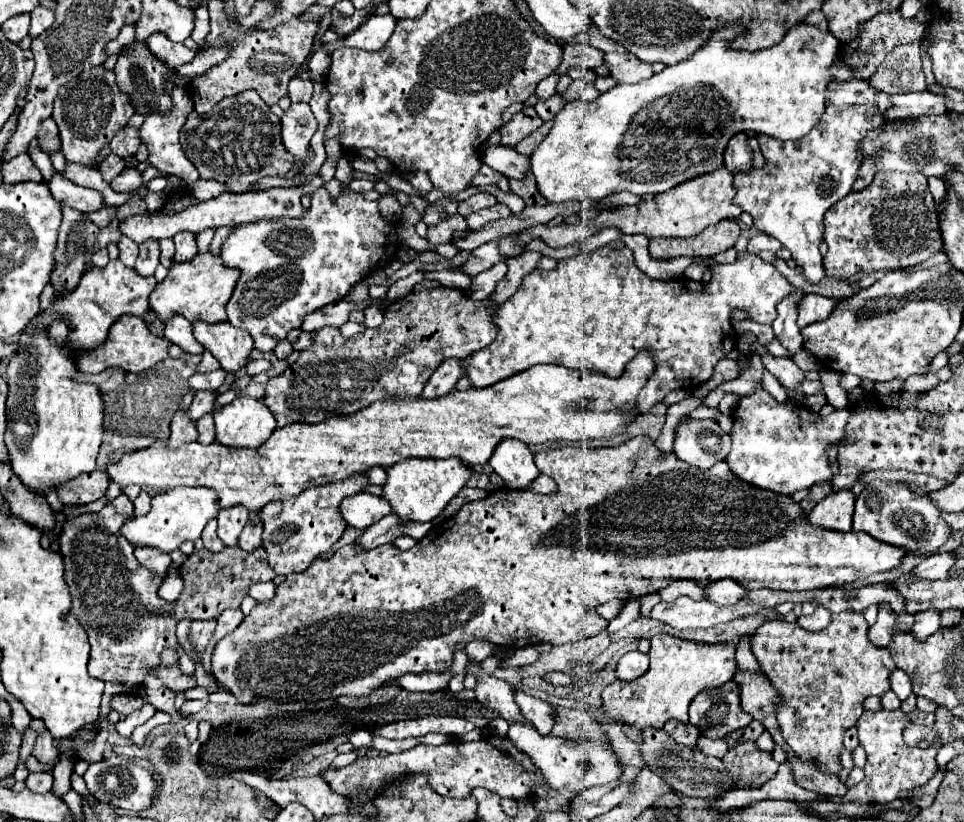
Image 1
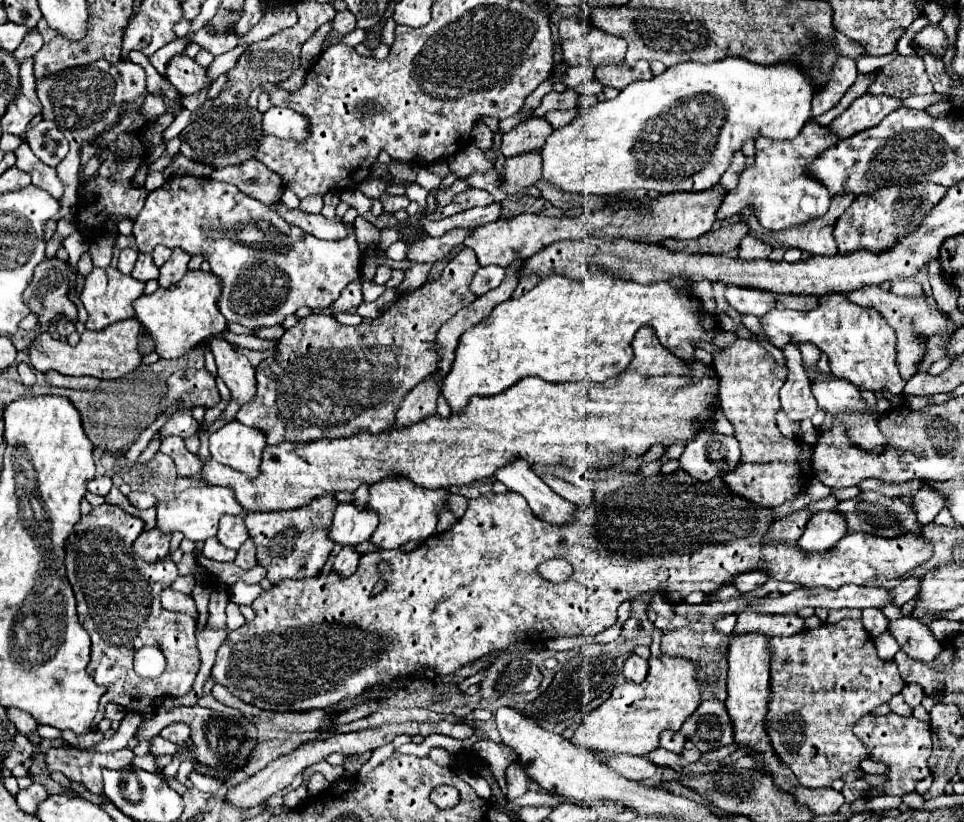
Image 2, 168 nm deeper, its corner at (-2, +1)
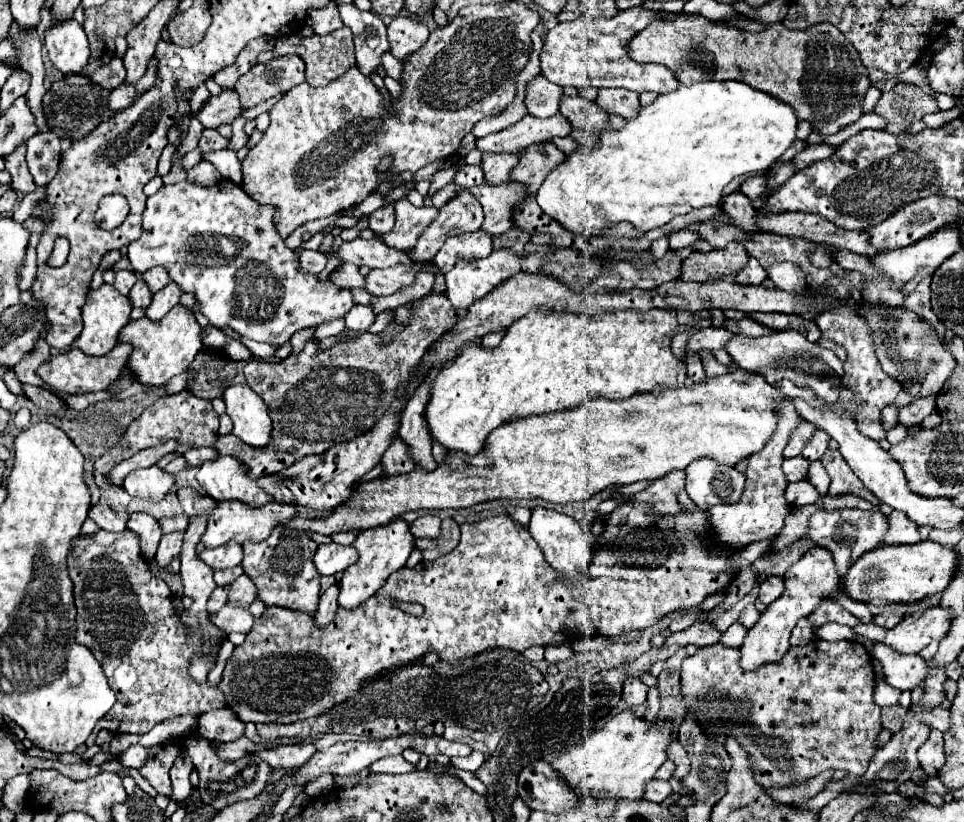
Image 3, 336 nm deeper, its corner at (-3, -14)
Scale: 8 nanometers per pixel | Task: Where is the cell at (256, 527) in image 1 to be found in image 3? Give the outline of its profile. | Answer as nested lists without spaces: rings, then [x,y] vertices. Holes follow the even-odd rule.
[[[239,576],[231,586],[229,586],[229,606],[239,606],[239,608],[249,608],[249,604],[255,600],[255,584],[251,582],[249,576]]]

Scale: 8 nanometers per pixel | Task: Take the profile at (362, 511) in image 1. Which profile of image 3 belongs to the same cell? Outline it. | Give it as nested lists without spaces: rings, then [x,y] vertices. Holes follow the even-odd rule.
[[[321,544],[315,552],[315,568],[321,576],[333,576],[337,572],[343,572],[351,564],[355,564],[357,552],[353,546],[341,546],[341,544]]]

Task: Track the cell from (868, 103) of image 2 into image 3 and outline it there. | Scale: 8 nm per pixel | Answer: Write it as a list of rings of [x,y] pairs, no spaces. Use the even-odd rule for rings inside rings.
[[[813,144],[813,146],[807,146],[805,150],[801,150],[795,158],[793,158],[793,164],[795,168],[807,168],[809,164],[817,162],[817,160],[825,160],[827,156],[831,156],[831,152],[835,152],[833,146],[825,146],[825,144]]]

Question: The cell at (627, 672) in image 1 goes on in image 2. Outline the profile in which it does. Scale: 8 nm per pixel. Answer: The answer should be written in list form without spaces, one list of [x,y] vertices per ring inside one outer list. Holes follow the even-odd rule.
[[[630,653],[624,661],[624,677],[628,681],[634,681],[634,683],[642,683],[646,679],[646,673],[648,673],[648,661],[638,657],[636,653]]]

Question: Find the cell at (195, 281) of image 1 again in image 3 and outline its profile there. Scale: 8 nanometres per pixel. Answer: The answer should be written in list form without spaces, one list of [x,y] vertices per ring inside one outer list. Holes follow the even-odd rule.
[[[177,304],[171,312],[165,314],[163,320],[153,322],[149,318],[131,320],[117,336],[119,342],[131,344],[133,352],[129,356],[127,368],[131,370],[133,378],[145,386],[161,386],[169,378],[181,374],[187,370],[187,366],[193,362],[195,354],[203,348],[201,344],[201,326],[195,320],[193,314],[189,314],[181,304]]]

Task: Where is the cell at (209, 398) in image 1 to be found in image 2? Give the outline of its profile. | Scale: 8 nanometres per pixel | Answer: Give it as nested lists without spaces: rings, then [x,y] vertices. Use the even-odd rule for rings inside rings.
[[[180,409],[172,415],[172,419],[158,431],[162,437],[178,435],[178,437],[190,437],[198,431],[198,421],[192,417],[192,409]]]

